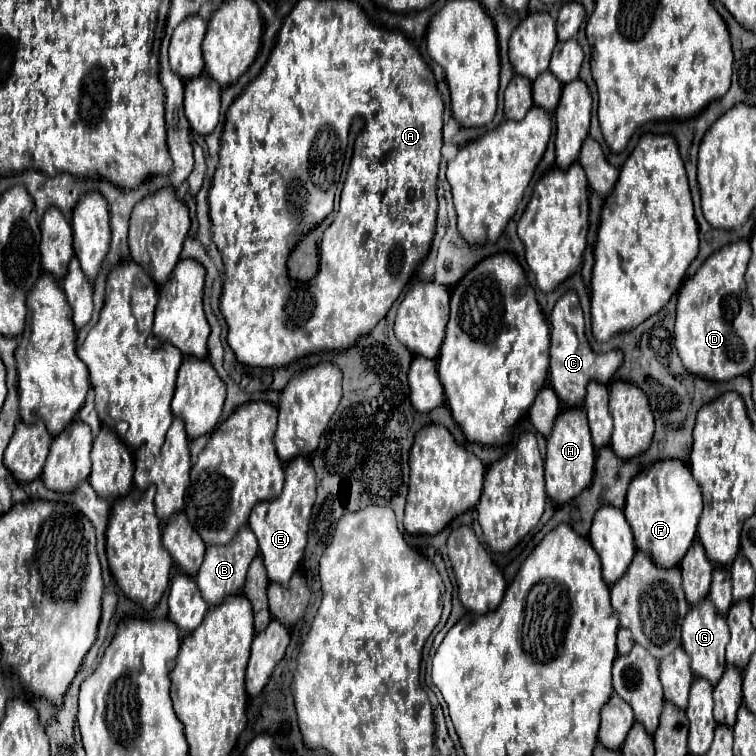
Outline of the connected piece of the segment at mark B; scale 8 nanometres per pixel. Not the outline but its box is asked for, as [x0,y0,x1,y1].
[195,526,257,608]

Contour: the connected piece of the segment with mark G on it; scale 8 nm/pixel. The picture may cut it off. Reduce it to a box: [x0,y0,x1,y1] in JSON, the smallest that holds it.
[683,598,729,686]

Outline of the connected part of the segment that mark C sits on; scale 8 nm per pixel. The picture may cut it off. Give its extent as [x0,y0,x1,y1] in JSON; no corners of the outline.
[549,290,623,408]

